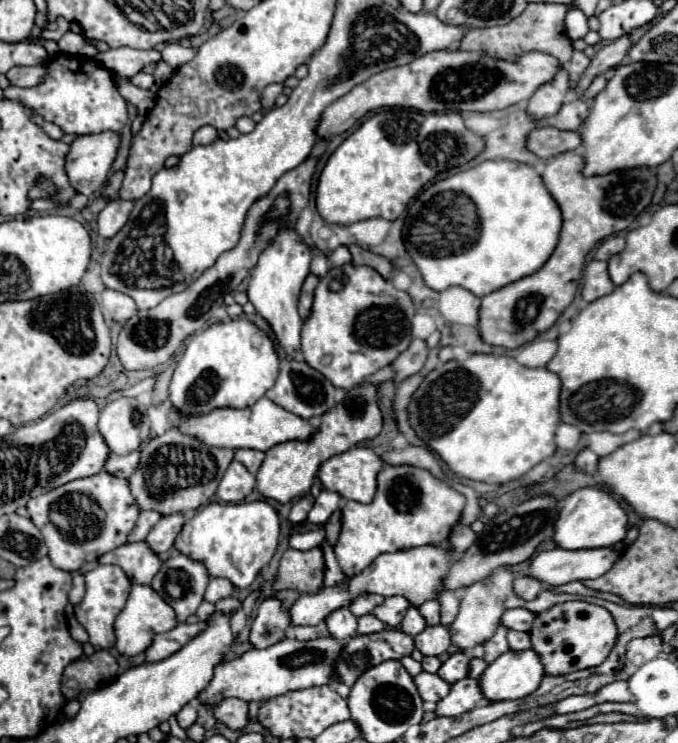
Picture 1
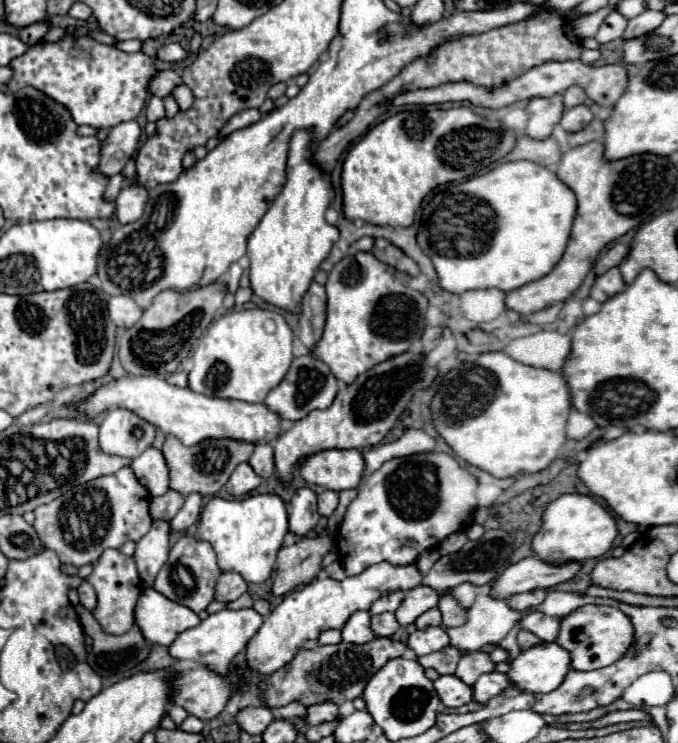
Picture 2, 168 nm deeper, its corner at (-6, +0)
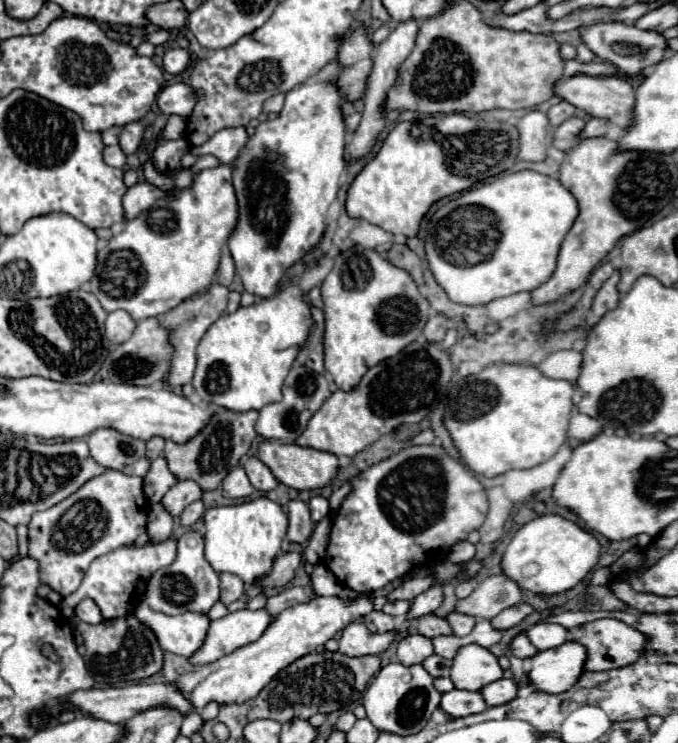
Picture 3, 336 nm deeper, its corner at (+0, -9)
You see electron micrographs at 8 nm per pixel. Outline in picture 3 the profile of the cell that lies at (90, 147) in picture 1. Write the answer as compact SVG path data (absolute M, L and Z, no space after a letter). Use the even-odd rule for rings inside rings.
M127 123L119 135L119 147L123 149L125 155L131 155L139 149L139 143L141 143L141 137L143 137L143 125L141 123Z

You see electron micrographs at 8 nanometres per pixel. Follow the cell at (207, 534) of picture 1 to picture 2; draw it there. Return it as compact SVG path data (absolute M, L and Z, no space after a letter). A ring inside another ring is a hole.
M255 494L245 500L211 498L199 520L199 538L213 546L219 568L223 572L239 572L247 582L265 582L271 576L285 534L287 510L277 494Z

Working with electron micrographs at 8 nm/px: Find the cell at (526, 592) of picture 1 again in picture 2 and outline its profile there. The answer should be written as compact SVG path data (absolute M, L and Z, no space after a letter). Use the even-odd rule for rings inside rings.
M531 590L531 592L523 592L523 594L515 594L507 600L509 608L511 610L529 610L529 608L535 608L539 606L543 600L545 600L547 592L545 590Z

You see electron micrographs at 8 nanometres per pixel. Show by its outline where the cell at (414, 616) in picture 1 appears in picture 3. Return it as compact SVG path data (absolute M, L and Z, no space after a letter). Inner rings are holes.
M429 613L429 615L423 615L421 619L415 621L415 629L417 633L433 639L433 637L439 637L439 635L451 635L451 627L445 619L437 617L435 613Z

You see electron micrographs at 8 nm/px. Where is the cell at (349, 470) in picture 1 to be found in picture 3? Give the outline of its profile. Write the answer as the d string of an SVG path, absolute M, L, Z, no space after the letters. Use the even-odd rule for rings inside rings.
M265 441L259 447L257 457L273 471L273 475L287 487L297 489L297 491L313 491L313 489L323 489L331 485L333 477L337 475L339 469L339 459L333 453L309 449L309 447L299 447L295 443L279 443L279 441Z

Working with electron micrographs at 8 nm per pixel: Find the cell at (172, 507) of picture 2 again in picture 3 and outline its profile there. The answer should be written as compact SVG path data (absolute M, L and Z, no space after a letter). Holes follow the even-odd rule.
M177 481L177 483L165 493L165 497L161 499L161 505L163 505L163 509L165 509L169 515L179 517L181 511L183 511L189 503L201 499L201 495L203 495L203 491L199 493L197 483L193 483L193 481Z

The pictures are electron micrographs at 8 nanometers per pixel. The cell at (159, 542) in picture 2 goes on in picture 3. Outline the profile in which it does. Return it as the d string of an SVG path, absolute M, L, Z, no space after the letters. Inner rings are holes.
M157 503L151 507L149 511L149 519L147 519L147 535L151 541L159 543L171 537L171 529L173 529L173 517Z

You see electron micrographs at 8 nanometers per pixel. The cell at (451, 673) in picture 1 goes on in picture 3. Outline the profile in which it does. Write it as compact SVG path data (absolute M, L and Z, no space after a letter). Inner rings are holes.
M479 645L461 647L453 659L451 681L455 689L479 691L481 687L503 677L503 669L497 663L497 657Z

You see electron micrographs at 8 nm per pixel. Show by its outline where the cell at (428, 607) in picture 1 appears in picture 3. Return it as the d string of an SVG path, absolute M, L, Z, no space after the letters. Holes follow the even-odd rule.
M451 611L447 617L447 623L451 625L451 629L453 629L453 635L469 635L469 631L473 629L473 625L477 623L477 619L475 617L471 617L471 615L463 615L463 613L459 613L459 611Z

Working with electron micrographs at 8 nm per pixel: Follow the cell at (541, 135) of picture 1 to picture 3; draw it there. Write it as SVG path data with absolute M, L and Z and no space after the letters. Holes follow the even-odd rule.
M591 119L591 121L587 121L587 125L585 125L585 129L581 131L581 139L593 139L593 137L605 137L605 133L607 133L607 125L609 125L609 121L607 119Z

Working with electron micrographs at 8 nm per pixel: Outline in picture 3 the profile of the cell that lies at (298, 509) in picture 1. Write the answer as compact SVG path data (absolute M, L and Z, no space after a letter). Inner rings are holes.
M301 499L289 501L287 503L287 515L289 515L289 529L287 529L287 539L293 543L307 543L315 523L309 517L309 507Z

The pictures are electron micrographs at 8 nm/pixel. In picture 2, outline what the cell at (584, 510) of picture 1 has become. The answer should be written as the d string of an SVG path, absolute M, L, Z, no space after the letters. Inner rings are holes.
M565 494L553 500L541 518L541 528L531 540L533 554L547 564L567 564L567 562L585 562L603 558L613 546L617 536L617 526L611 514L591 496Z

